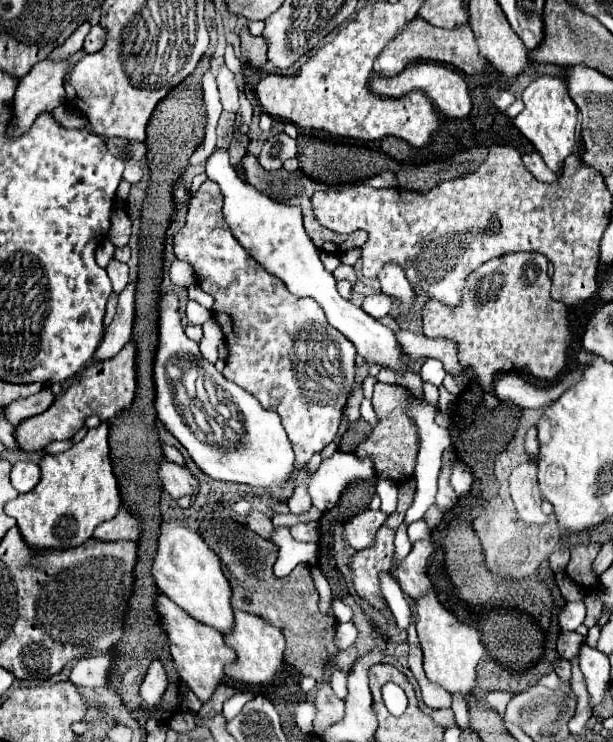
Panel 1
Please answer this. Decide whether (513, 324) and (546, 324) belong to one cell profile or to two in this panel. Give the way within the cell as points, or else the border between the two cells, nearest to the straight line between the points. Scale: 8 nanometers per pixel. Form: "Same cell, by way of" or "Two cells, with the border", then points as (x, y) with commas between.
Same cell, by way of (530, 324)

